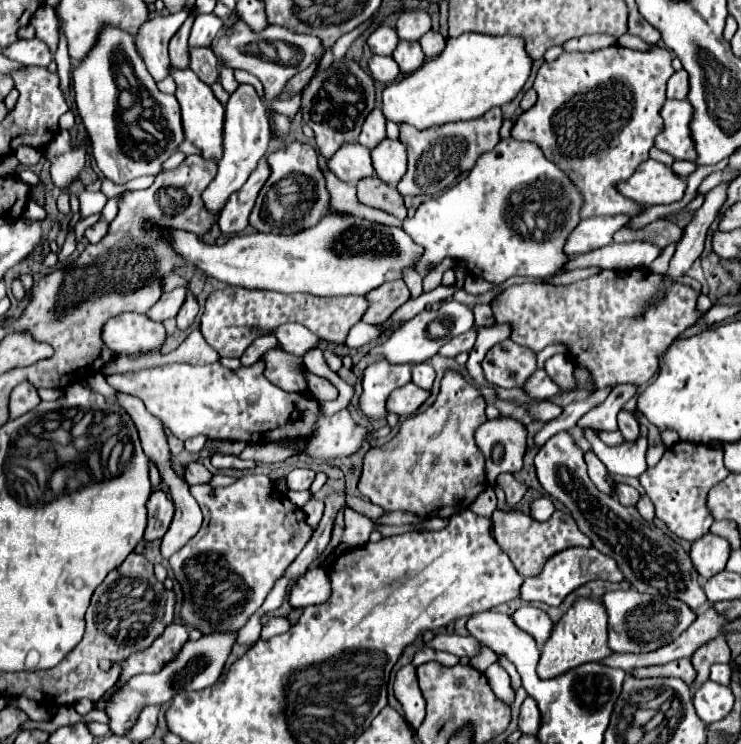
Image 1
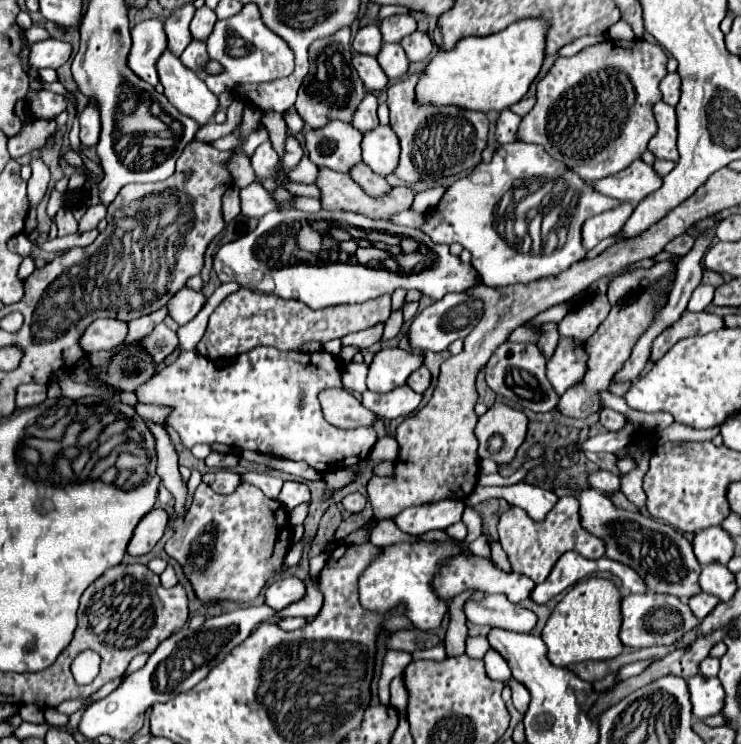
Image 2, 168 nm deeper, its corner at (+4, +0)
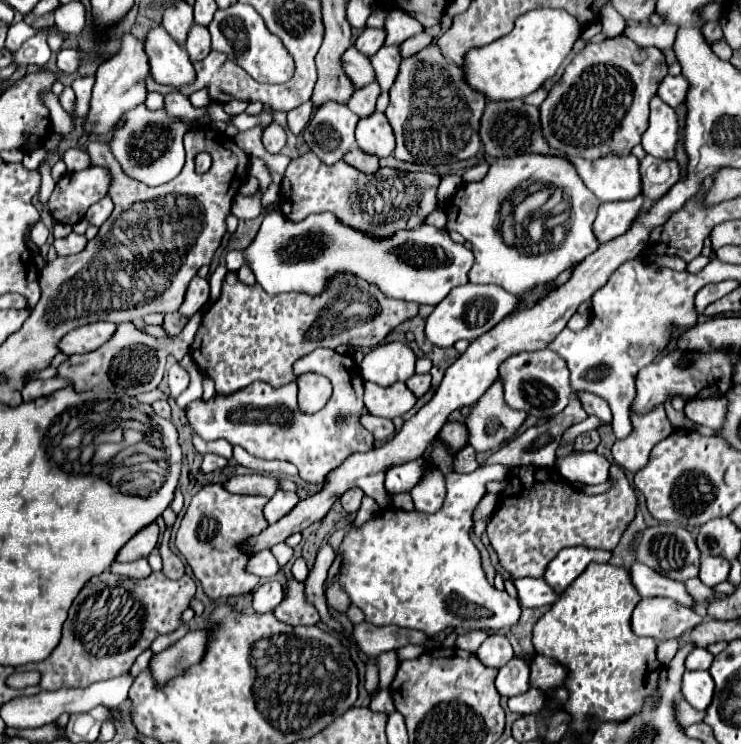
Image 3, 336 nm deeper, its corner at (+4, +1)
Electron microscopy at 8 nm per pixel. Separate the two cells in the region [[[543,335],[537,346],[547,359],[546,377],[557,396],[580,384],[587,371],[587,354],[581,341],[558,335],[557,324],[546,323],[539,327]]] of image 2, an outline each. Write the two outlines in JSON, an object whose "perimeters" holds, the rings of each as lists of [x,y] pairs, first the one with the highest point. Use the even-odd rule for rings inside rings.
{"perimeters":[[[[546,323],[541,325],[539,328],[543,331],[543,335],[539,337],[537,346],[540,353],[545,356],[545,359],[551,360],[552,356],[554,356],[554,351],[560,346],[559,340],[561,336],[558,335],[557,324]]],[[[561,337],[560,346],[554,351],[551,360],[547,360],[546,377],[557,396],[580,384],[587,371],[587,354],[581,341]]]]}

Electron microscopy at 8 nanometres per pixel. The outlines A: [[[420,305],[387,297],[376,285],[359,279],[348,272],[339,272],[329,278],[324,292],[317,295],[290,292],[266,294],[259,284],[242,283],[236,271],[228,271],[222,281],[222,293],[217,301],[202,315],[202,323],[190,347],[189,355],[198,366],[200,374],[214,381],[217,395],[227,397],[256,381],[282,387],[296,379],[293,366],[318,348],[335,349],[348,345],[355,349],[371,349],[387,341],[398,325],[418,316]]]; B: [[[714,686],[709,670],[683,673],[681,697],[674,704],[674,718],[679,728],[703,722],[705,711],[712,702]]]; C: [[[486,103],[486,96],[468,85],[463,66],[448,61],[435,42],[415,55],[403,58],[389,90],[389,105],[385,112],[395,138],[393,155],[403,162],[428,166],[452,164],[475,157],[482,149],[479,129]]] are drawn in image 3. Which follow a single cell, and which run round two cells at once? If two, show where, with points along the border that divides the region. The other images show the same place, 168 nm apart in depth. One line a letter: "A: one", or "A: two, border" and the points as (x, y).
A: one
B: two, border (681, 697), (693, 706), (704, 712)
C: one

